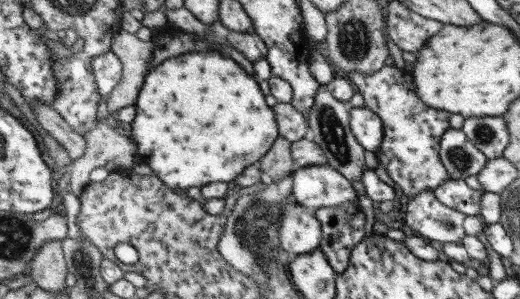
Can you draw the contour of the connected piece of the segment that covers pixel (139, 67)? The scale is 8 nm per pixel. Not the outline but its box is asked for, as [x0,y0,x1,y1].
[106,29,154,118]

